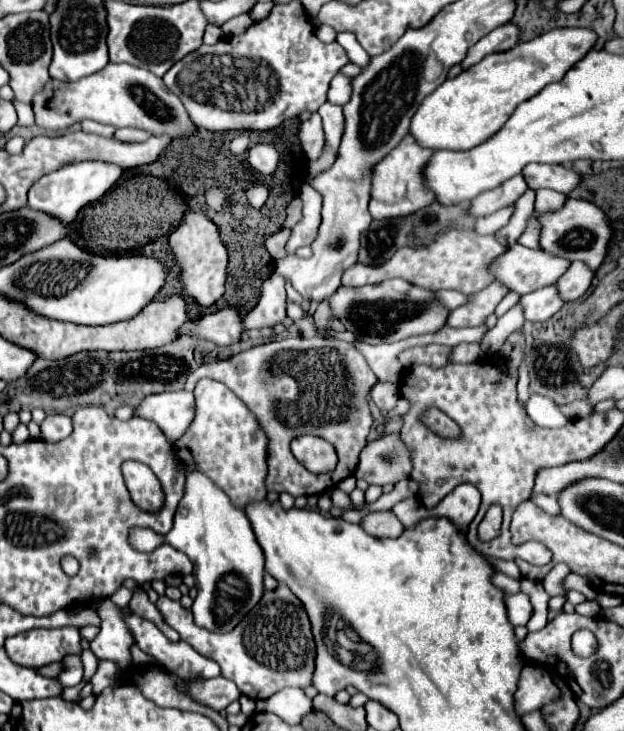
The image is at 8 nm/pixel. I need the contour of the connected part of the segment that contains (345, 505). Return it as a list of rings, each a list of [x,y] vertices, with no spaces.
[[[335,488],[331,496],[331,499],[332,499],[333,505],[343,510],[351,510],[351,509],[361,510],[366,506],[366,503],[364,503],[361,506],[352,507],[349,495],[339,488]]]

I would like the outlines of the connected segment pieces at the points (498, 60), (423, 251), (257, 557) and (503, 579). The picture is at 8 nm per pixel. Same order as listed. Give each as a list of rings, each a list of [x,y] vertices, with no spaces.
[[[555,28],[533,40],[519,42],[515,48],[507,52],[491,54],[483,58],[479,64],[461,72],[457,78],[445,80],[433,94],[429,94],[411,120],[411,134],[425,148],[469,150],[491,138],[495,132],[499,132],[499,128],[503,128],[503,124],[509,120],[509,116],[515,112],[515,108],[521,102],[539,94],[547,84],[561,80],[569,68],[573,68],[589,50],[593,50],[595,42],[597,42],[597,32],[591,28]]]
[[[453,228],[439,234],[431,244],[421,248],[399,248],[385,264],[365,266],[361,262],[353,264],[343,272],[343,286],[365,286],[379,284],[387,278],[403,278],[411,284],[419,284],[427,290],[457,290],[461,294],[475,294],[487,288],[495,278],[489,274],[489,266],[499,258],[507,248],[495,240],[495,236],[481,236],[475,230]]]
[[[189,472],[185,478],[185,496],[179,502],[177,514],[175,514],[175,526],[165,536],[167,544],[181,550],[189,556],[189,560],[195,564],[193,576],[195,576],[195,588],[197,598],[191,606],[195,624],[211,630],[211,632],[231,632],[239,620],[245,618],[245,614],[261,600],[263,596],[263,550],[255,540],[255,534],[249,526],[249,520],[245,512],[229,500],[229,496],[205,474],[201,472]]]
[[[495,572],[493,578],[491,578],[491,582],[493,582],[505,596],[509,596],[509,594],[517,594],[517,592],[519,592],[519,580],[511,580],[511,578],[505,576],[505,574]]]

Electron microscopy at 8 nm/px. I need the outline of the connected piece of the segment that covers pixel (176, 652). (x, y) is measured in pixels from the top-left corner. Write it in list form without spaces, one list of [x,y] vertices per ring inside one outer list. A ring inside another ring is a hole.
[[[127,614],[127,624],[131,628],[131,634],[135,636],[137,646],[151,654],[165,670],[171,674],[177,674],[181,680],[195,680],[195,678],[215,678],[219,676],[219,664],[213,660],[201,656],[195,652],[187,642],[169,642],[155,624],[149,620],[143,620],[141,616]]]

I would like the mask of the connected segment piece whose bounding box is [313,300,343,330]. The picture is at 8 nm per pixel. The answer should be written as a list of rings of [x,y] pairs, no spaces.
[[[323,300],[315,312],[315,324],[317,324],[317,330],[323,330],[323,328],[333,328],[333,330],[343,330],[343,324],[333,316],[331,308],[329,308],[329,302]]]

